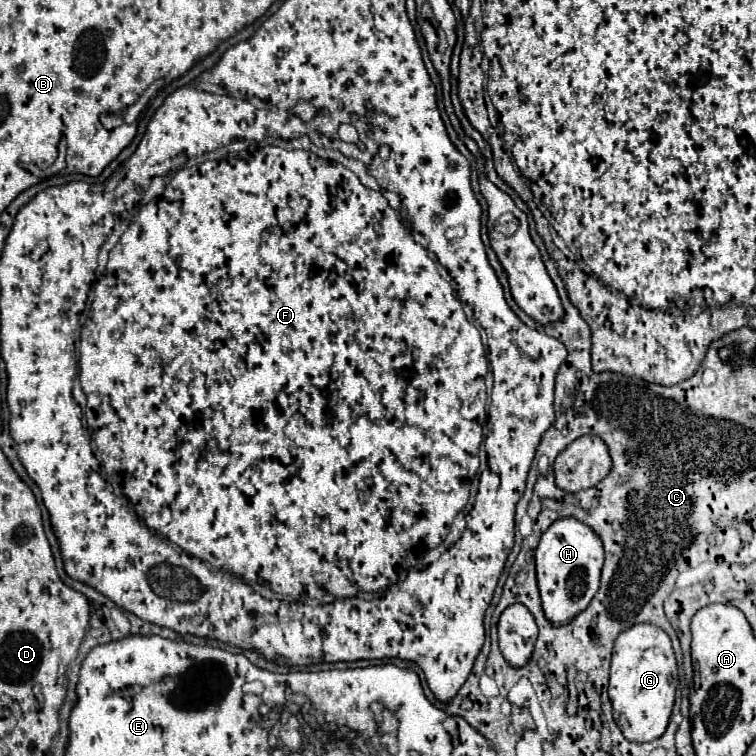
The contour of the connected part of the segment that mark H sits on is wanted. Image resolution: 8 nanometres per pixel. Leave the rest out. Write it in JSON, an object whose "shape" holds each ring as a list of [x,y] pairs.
{"shape":[[[558,519],[548,527],[548,531],[540,539],[540,545],[536,547],[536,575],[544,615],[554,627],[570,623],[580,611],[590,605],[592,597],[598,591],[602,563],[602,541],[588,525],[576,519]]]}

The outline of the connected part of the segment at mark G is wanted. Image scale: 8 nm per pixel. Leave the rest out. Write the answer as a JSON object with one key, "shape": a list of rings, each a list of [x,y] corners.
{"shape":[[[638,623],[624,629],[614,641],[612,667],[609,673],[608,695],[612,701],[614,721],[622,735],[634,743],[648,743],[668,727],[668,719],[674,707],[674,673],[678,665],[674,659],[670,637],[656,625]]]}

